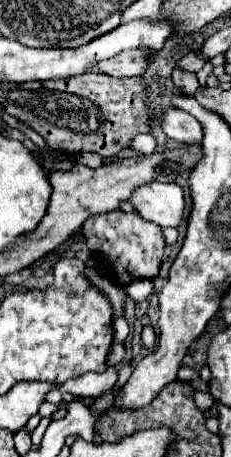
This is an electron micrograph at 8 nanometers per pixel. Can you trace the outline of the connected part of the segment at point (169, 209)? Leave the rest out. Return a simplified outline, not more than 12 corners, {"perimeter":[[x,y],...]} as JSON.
{"perimeter":[[149,182],[129,202],[141,218],[179,226],[183,190],[175,182]]}

